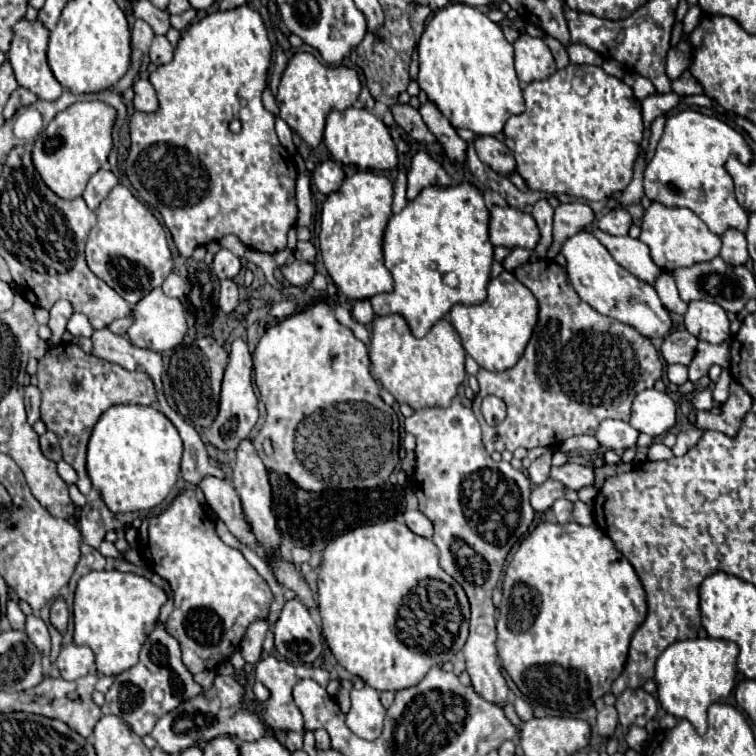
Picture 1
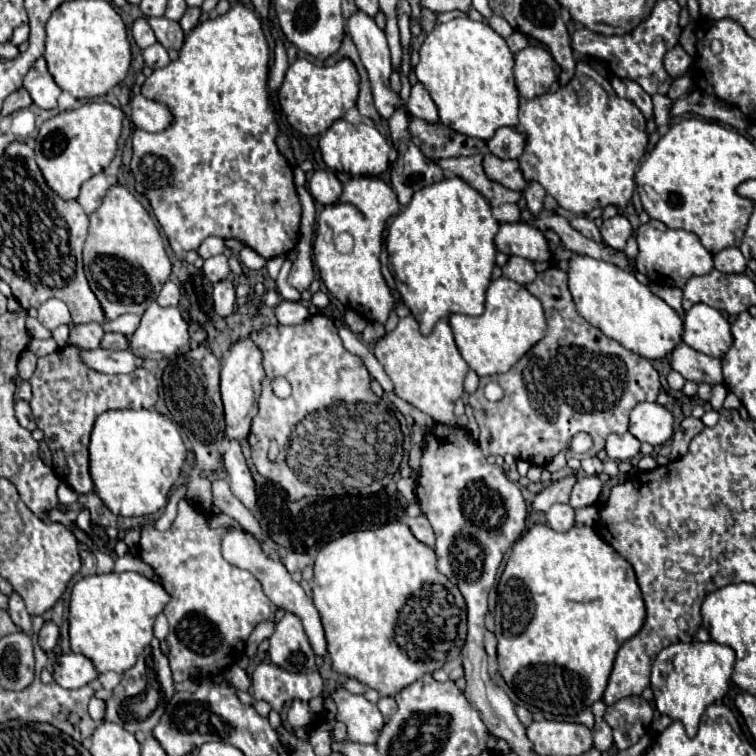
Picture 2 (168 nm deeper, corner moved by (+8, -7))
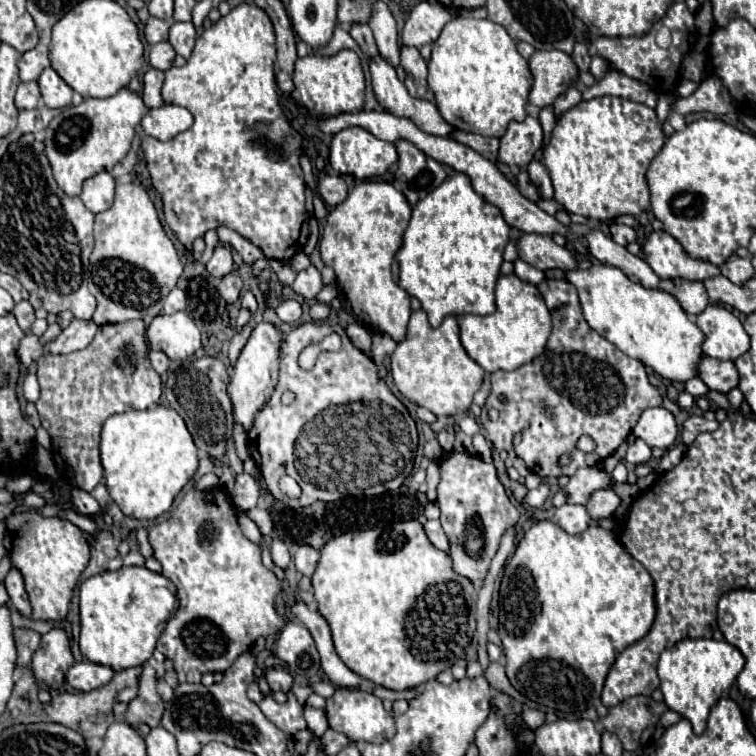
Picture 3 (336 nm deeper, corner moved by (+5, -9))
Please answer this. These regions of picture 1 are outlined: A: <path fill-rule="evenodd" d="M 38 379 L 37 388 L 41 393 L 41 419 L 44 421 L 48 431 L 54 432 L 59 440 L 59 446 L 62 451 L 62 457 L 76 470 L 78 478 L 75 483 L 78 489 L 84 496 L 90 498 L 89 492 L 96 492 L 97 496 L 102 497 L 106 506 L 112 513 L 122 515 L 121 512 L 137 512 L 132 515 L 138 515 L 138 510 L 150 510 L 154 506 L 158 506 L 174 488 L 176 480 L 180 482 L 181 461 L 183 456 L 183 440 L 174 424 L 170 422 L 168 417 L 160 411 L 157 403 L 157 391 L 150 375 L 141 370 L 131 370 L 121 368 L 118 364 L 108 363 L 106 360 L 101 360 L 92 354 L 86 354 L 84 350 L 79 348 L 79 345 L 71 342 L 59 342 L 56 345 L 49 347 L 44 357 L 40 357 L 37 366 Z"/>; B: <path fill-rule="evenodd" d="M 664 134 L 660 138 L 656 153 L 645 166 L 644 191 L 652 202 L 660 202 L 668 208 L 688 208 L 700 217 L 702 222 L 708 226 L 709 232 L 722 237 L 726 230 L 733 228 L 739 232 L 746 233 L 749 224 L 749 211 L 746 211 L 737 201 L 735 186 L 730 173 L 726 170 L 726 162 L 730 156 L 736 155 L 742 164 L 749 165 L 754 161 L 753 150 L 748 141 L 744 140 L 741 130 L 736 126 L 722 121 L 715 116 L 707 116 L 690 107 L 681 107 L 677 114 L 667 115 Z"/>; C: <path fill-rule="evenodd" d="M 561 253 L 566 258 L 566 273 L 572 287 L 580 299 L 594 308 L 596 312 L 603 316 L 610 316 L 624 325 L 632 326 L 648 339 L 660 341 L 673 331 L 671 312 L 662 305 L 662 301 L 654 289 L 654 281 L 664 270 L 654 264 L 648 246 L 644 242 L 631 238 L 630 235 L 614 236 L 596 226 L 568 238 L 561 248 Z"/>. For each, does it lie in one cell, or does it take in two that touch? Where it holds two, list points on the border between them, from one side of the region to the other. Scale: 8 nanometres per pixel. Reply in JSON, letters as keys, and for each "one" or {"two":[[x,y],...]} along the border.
{"A":{"two":[[155,405],[116,403],[111,405],[97,419],[86,447],[86,471],[93,489]]},"B":"one","C":{"two":[[590,230],[605,249],[625,269],[637,278],[653,285]]}}

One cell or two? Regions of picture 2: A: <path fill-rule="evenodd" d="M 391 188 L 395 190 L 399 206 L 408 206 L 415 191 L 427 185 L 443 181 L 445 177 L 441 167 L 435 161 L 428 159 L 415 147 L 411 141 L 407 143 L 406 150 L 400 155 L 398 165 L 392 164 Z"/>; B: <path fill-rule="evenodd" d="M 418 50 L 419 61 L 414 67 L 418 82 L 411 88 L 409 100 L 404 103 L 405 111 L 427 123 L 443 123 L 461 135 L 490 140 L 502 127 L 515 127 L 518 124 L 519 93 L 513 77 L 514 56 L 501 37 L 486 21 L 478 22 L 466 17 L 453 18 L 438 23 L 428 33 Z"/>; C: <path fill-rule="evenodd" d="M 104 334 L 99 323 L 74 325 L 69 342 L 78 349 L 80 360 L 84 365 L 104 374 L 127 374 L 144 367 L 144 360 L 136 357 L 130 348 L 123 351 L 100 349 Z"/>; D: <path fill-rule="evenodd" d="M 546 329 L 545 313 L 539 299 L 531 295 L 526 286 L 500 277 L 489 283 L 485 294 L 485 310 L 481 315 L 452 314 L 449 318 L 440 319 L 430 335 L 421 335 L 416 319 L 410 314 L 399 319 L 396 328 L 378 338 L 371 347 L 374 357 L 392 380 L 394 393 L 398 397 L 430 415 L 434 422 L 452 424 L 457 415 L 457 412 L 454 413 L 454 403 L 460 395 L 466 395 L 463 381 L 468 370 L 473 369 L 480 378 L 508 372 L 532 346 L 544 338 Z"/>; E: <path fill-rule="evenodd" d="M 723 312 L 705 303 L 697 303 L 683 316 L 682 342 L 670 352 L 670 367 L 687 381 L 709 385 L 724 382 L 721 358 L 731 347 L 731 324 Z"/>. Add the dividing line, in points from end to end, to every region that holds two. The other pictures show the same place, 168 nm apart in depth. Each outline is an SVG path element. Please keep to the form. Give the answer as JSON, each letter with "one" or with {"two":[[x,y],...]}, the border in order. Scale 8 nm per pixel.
{"A":"one","B":{"two":[[418,82],[429,94],[435,105],[439,121]]},"C":{"two":[[72,344],[76,343],[88,349],[98,348]]},"D":{"two":[[447,318],[446,320],[457,350],[469,368]]},"E":{"two":[[682,342],[685,342],[699,352],[720,358]]}}

